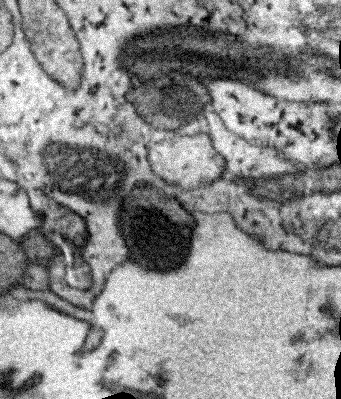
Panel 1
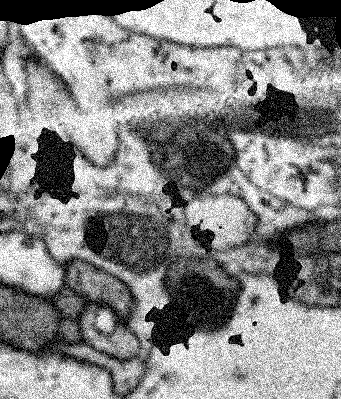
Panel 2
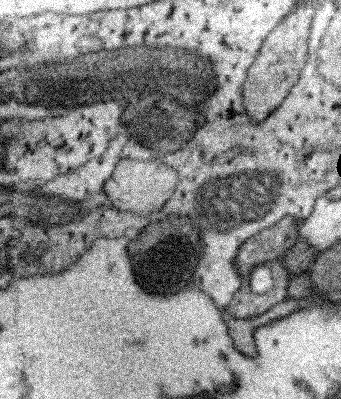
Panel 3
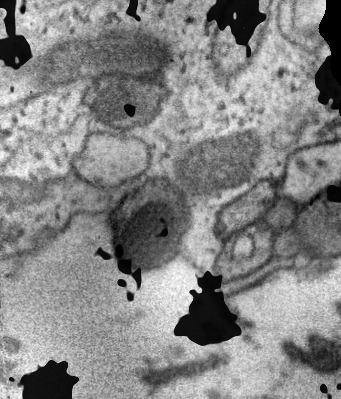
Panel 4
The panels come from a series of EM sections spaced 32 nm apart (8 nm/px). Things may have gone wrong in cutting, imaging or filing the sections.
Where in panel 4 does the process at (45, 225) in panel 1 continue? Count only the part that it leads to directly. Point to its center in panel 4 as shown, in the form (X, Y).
(251, 208)

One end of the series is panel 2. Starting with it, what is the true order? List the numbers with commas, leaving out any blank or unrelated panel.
2, 3, 1, 4

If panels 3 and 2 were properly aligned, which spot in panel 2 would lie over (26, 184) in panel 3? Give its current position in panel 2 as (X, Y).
(334, 212)

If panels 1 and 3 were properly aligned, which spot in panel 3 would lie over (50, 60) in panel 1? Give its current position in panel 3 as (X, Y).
(278, 85)

